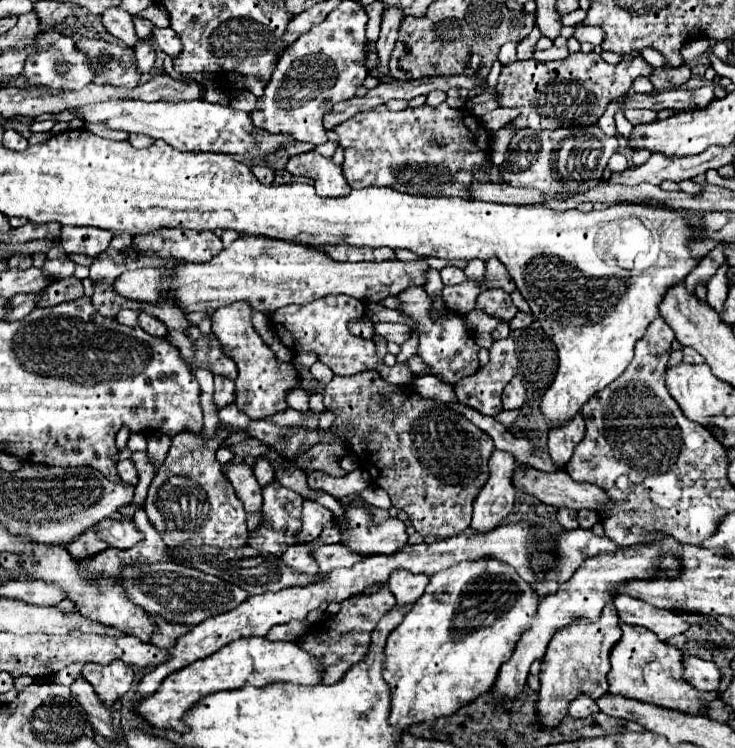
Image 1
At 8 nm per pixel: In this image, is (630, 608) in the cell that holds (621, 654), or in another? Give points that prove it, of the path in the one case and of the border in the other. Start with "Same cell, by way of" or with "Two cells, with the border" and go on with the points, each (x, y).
Two cells, with the border (620, 622), (647, 628), (647, 630), (654, 632), (661, 642), (667, 642)

